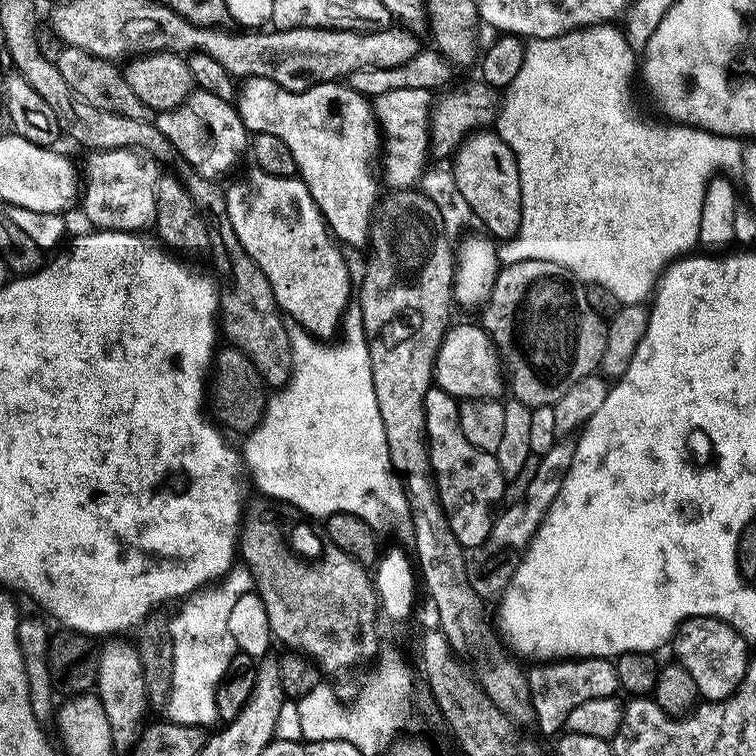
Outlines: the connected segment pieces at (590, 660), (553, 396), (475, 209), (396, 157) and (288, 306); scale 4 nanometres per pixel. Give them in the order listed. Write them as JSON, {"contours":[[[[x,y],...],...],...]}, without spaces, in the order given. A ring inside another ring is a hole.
{"contours":[[[[603,656],[557,658],[551,662],[536,662],[527,669],[530,702],[534,704],[535,727],[544,732],[559,733],[568,723],[570,710],[590,702],[590,698],[616,696],[620,683],[615,663]]],[[[523,260],[504,264],[497,271],[492,293],[482,305],[478,320],[500,353],[510,392],[512,388],[511,395],[528,408],[541,408],[547,404],[555,406],[558,398],[562,398],[574,382],[582,382],[582,378],[593,375],[599,369],[600,359],[606,350],[608,326],[605,317],[600,317],[595,306],[588,301],[587,291],[589,289],[577,280],[576,275],[558,262]]],[[[476,130],[465,136],[451,157],[450,169],[473,217],[484,223],[484,230],[497,241],[511,241],[522,222],[522,182],[518,182],[518,162],[499,132]]],[[[396,89],[375,97],[374,111],[386,137],[386,152],[388,148],[388,180],[397,189],[415,185],[429,163],[433,103],[433,93],[426,89]]],[[[252,170],[249,176],[234,181],[226,188],[224,213],[244,252],[250,254],[258,270],[262,270],[262,274],[270,282],[281,313],[289,317],[292,315],[298,322],[296,324],[312,336],[324,342],[331,341],[331,336],[336,331],[341,331],[342,317],[350,307],[348,299],[351,296],[353,299],[354,296],[354,280],[352,284],[352,276],[348,273],[348,260],[344,257],[345,249],[333,236],[303,180],[296,176],[275,176]]]]}

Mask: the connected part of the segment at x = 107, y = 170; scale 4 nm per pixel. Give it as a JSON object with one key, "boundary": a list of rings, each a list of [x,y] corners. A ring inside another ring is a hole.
{"boundary":[[[110,148],[92,150],[88,161],[82,164],[82,206],[84,216],[96,230],[148,230],[156,218],[156,184],[161,178],[157,157],[134,148]]]}

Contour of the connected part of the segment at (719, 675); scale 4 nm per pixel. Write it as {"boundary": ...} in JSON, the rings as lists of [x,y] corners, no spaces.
{"boundary":[[[692,616],[689,620],[683,620],[670,648],[676,651],[678,663],[689,671],[690,678],[694,678],[697,693],[705,701],[725,700],[727,696],[732,696],[748,669],[749,641],[733,625],[717,616]]]}

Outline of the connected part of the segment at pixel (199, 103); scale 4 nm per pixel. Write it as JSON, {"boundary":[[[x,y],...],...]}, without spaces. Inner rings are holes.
{"boundary":[[[195,89],[179,106],[157,113],[154,123],[169,145],[176,148],[204,180],[221,179],[220,176],[236,165],[250,146],[250,133],[235,105],[201,89]]]}

